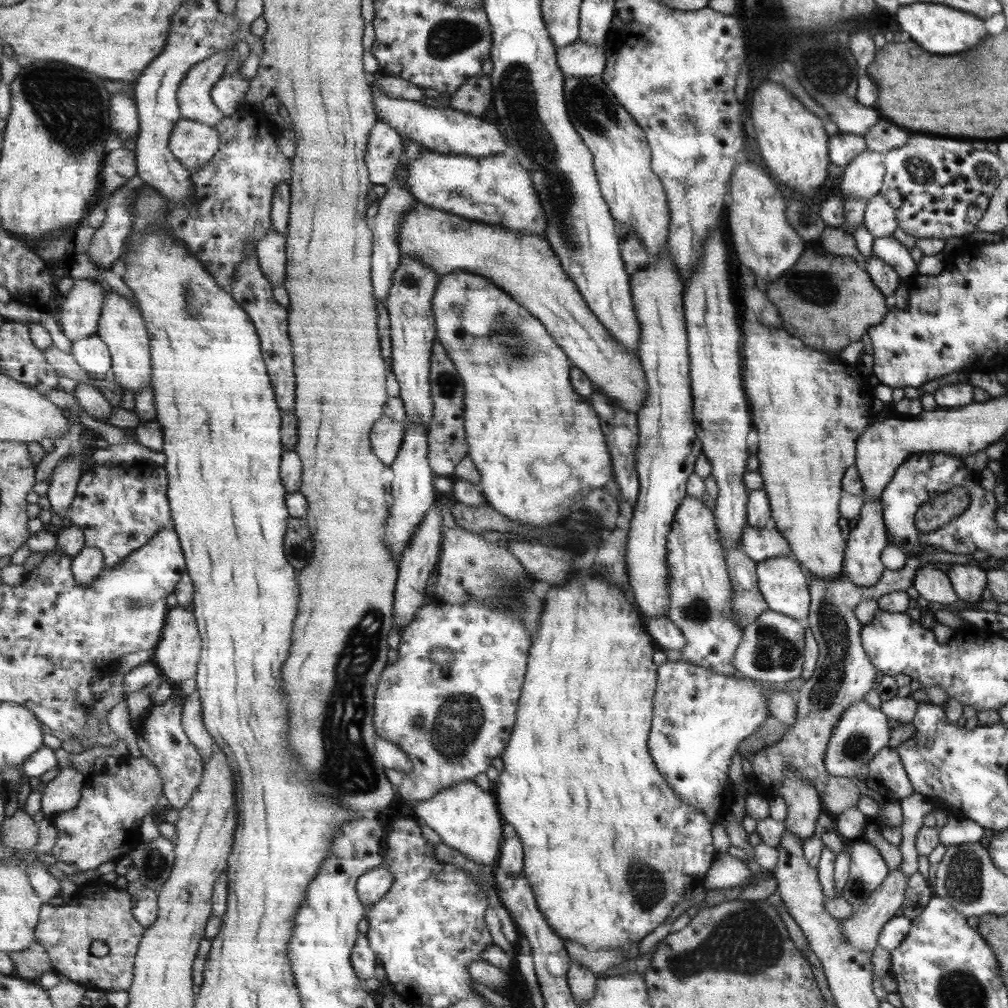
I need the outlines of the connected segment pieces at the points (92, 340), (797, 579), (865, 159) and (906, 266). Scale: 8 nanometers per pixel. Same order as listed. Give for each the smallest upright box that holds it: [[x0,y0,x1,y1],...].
[[71,333,113,380],[756,556,811,622],[839,150,883,203],[872,235,917,280]]

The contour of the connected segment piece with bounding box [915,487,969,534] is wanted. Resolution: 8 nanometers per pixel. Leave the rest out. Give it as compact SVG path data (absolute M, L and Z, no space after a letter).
M957 487L930 499L916 511L915 527L920 534L928 534L960 515L969 504L965 489Z

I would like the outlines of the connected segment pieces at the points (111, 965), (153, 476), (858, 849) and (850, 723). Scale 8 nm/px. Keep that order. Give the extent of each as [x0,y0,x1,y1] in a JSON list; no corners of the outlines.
[[36,879,144,992],[65,463,175,571],[841,839,889,905],[823,698,889,777]]

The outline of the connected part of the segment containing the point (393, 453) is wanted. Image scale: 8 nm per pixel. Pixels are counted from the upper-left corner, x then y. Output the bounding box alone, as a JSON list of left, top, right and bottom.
[370,415,407,469]

